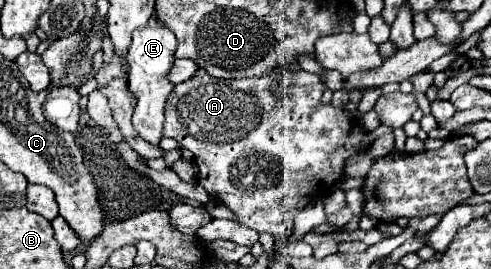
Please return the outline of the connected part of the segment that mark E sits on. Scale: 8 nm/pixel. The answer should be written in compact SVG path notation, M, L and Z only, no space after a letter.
M152 17L152 21L146 27L140 27L134 31L132 45L128 51L128 63L130 63L130 73L128 73L128 87L132 95L136 97L136 107L134 107L134 117L132 123L136 131L140 133L142 139L146 139L152 145L158 145L162 139L162 123L164 123L164 103L174 85L166 79L172 63L174 63L174 51L176 51L176 37L172 35L170 29L162 27L158 19Z

